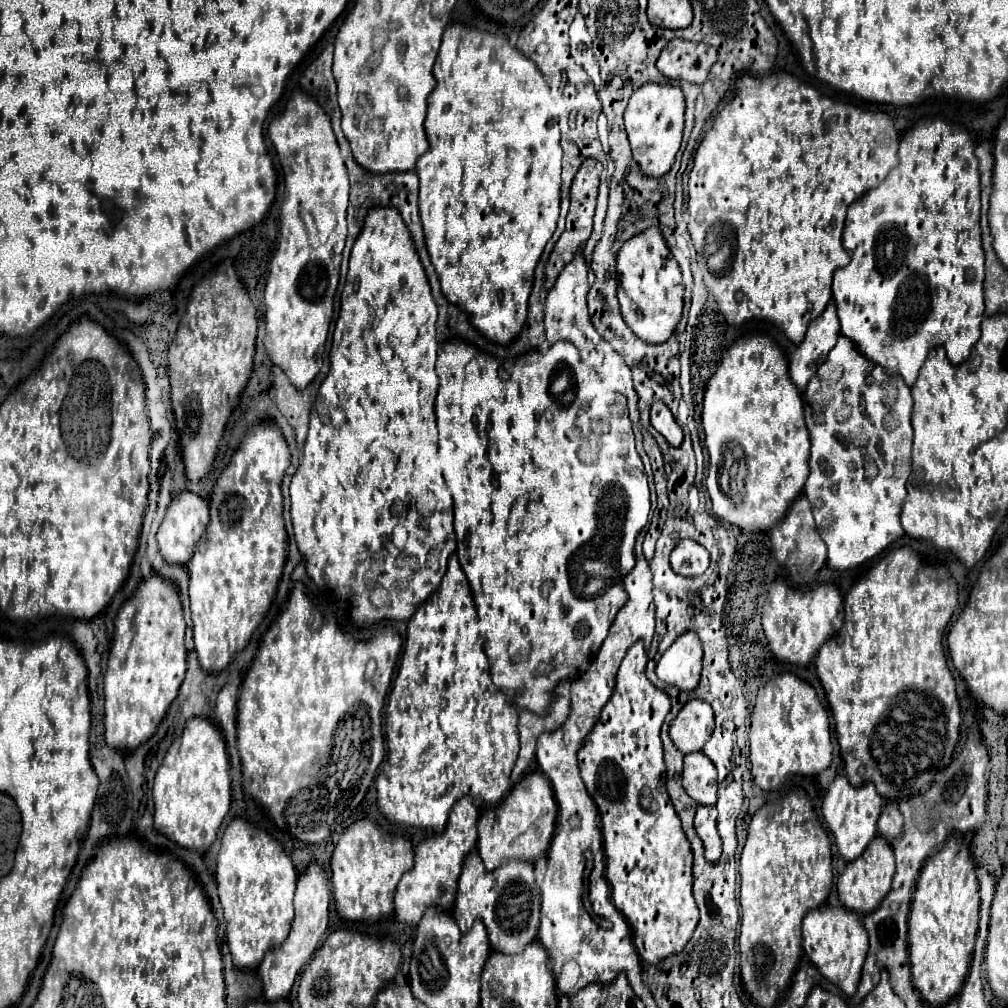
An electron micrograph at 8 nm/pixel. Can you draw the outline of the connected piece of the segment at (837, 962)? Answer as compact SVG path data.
M824 903L818 909L808 911L804 915L802 939L804 939L804 951L808 959L818 967L818 971L828 981L838 985L846 995L852 997L858 987L860 969L868 951L868 933L860 921L860 915L846 907L832 907Z

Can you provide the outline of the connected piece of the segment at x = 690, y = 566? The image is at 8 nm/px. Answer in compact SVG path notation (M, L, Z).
M684 539L672 551L670 563L672 563L674 573L680 573L684 577L698 577L700 573L704 573L708 569L710 555L700 543L696 543L692 539Z

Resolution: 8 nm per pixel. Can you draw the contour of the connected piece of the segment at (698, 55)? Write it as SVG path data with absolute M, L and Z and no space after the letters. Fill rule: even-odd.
M672 39L656 67L670 81L688 81L702 85L708 79L712 65L716 63L716 49L704 43L692 43L682 39Z

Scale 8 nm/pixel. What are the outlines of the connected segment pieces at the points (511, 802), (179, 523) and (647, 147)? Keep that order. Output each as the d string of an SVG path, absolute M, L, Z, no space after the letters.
M540 771L526 773L510 793L496 807L486 807L478 819L478 853L486 869L494 869L508 859L522 859L534 863L548 851L558 809L552 797L552 785Z
M182 491L180 495L176 495L166 511L166 517L158 529L158 547L160 553L164 555L164 559L168 563L188 563L192 553L194 553L194 545L196 541L202 537L202 533L206 531L208 525L208 501L202 499L200 495L192 493L192 491Z
M644 85L632 93L624 113L626 133L634 161L648 179L660 179L674 163L684 129L684 93L672 85Z

